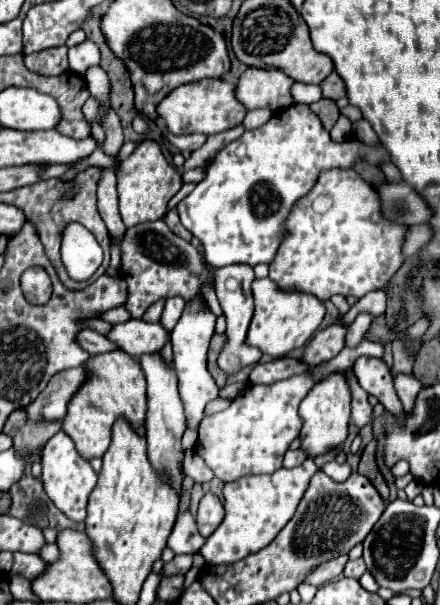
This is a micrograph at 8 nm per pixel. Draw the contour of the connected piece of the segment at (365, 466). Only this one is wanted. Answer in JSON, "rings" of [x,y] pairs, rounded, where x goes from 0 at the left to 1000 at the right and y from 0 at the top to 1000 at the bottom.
{"rings":[[[845,727],[845,731],[827,740],[827,747],[823,747],[823,757],[818,757],[818,767],[814,767],[814,780],[818,780],[823,787],[832,787],[832,790],[850,800],[855,810],[864,810],[868,826],[882,826],[882,803],[877,803],[873,790],[864,787],[864,780],[859,780],[859,774],[855,774],[850,750],[855,750],[855,731]]]}

